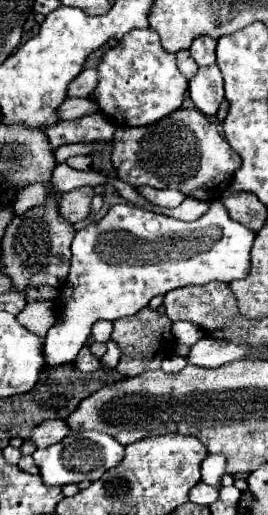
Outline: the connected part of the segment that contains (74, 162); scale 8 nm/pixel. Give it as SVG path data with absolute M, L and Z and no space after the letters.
M72 156L68 161L66 161L66 165L68 165L68 167L72 167L72 169L80 171L88 170L91 167L91 156Z

